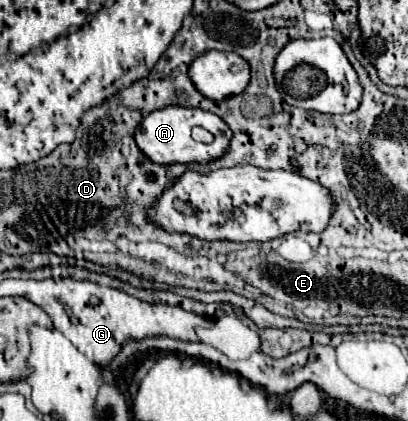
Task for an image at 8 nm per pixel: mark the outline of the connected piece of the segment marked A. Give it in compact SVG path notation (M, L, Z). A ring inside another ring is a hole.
M172 105L172 107L152 111L150 115L146 115L142 119L142 123L136 127L136 133L134 133L134 141L136 141L138 149L148 159L152 159L154 163L160 163L160 165L208 163L208 161L218 159L220 155L224 155L228 151L230 137L232 137L232 131L228 129L228 125L218 115L204 111L204 109L190 109L190 107L180 107L180 105ZM194 125L208 129L214 135L214 141L208 143L208 145L194 141L192 135L190 135L190 129Z

